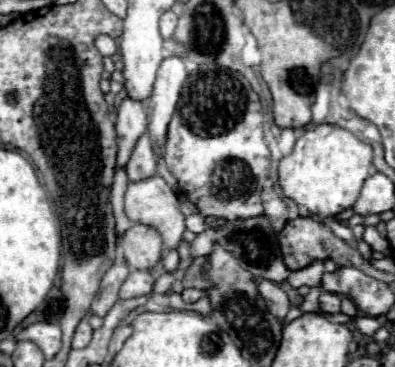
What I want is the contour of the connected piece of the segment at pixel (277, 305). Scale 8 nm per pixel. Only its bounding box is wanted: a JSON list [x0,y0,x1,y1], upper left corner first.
[256,278,290,322]

